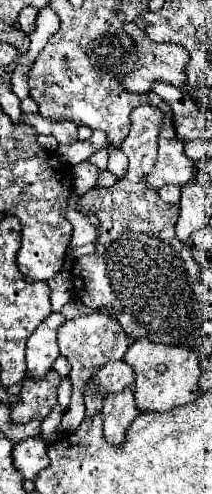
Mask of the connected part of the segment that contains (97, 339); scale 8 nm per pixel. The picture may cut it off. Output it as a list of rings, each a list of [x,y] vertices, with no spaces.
[[[87,314],[87,316],[73,318],[73,320],[65,320],[63,326],[59,328],[57,338],[59,338],[61,356],[65,356],[73,366],[71,368],[73,396],[71,396],[69,410],[61,418],[61,430],[73,432],[73,430],[79,428],[81,420],[85,418],[83,380],[87,380],[87,376],[91,376],[91,372],[95,372],[95,368],[99,368],[99,364],[105,364],[107,360],[123,360],[123,354],[127,352],[127,346],[129,346],[129,338],[123,332],[121,324],[113,318],[109,318],[107,314]]]

